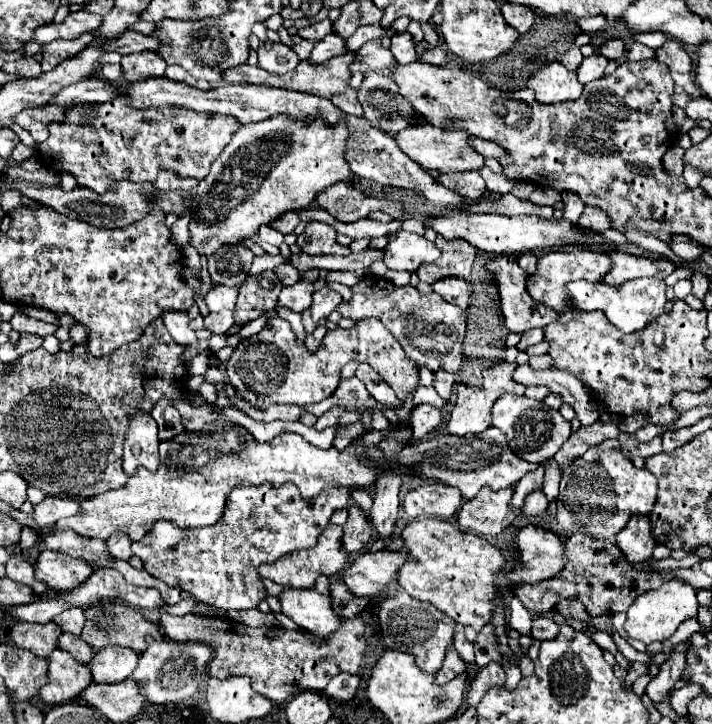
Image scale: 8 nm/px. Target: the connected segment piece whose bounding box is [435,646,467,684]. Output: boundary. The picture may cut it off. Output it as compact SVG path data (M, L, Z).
M449 646L445 662L443 662L441 670L435 674L435 680L437 680L437 684L447 684L449 680L453 680L455 676L459 676L465 670L467 670L467 664L461 660L461 656L455 652L455 648Z

